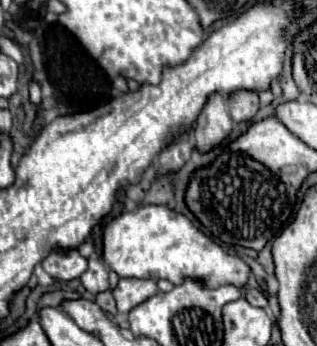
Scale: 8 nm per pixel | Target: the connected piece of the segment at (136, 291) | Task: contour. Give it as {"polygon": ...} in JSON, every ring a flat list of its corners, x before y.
{"polygon":[[120,278,118,286,112,290,120,314,128,314,134,306,142,304,156,292,158,292,156,280,140,280,140,278]]}

